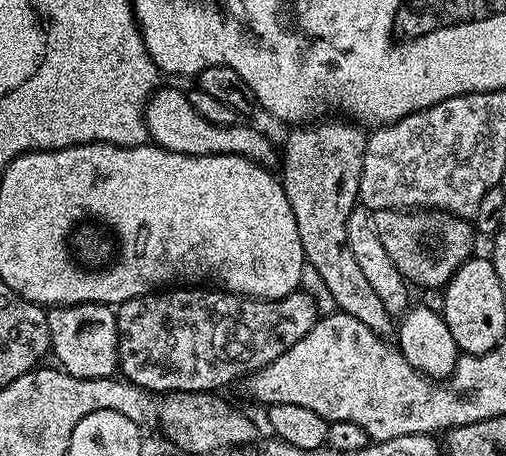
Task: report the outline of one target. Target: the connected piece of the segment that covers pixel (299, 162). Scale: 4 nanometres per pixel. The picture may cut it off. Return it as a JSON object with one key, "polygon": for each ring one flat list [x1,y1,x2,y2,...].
{"polygon":[[325,118,320,122,309,122,304,126,294,127,290,132,293,133,285,140,285,152,283,148,279,179,287,194,287,202,291,202,291,214,295,214,295,226,299,226,299,242,305,251,308,267,317,271,322,286,329,291,330,298,337,303,334,305,340,311,351,314,351,318,359,318,363,326,367,326,382,338,392,337,395,332,394,317,375,295,375,289,371,287,371,282,367,282,363,269,355,263,355,257,351,255,351,250,347,246,347,218,351,210,358,207,361,195,359,182,363,174,366,129,345,118]]}

